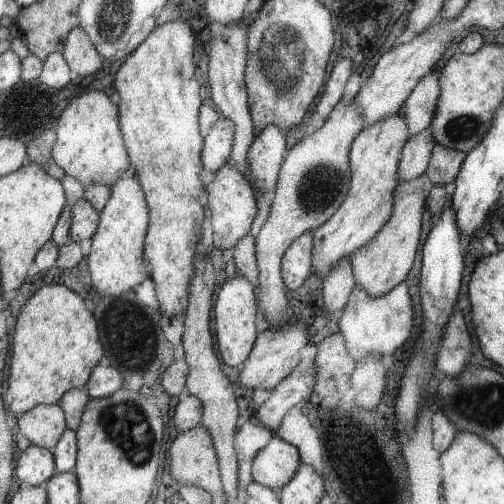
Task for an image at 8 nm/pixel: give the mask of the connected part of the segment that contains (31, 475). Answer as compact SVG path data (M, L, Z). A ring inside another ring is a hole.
M31 446L27 448L17 462L17 478L21 484L27 486L45 486L59 474L57 462L55 462L55 452Z

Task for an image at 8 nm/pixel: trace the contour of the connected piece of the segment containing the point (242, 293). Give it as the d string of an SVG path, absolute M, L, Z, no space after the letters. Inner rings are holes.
M233 278L227 280L219 288L219 296L215 302L215 338L219 346L219 358L231 366L237 368L237 364L247 362L247 354L251 354L251 346L255 346L255 338L259 338L255 330L255 316L259 314L257 302L255 302L255 286L249 284L245 278Z

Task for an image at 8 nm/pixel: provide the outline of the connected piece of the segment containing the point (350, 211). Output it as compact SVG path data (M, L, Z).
M389 116L381 122L375 122L355 138L347 158L347 194L339 208L331 214L331 218L327 218L327 222L309 232L311 270L315 272L311 276L317 282L325 282L339 262L353 258L355 252L363 250L363 246L367 246L367 242L371 242L379 234L379 230L383 230L383 226L387 226L387 222L391 220L391 198L395 194L395 186L425 176L433 144L435 142L429 128L409 138L407 126L399 116Z

